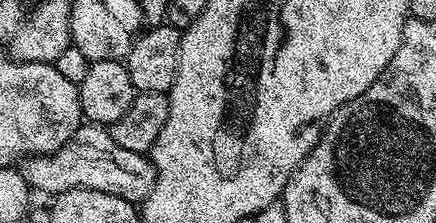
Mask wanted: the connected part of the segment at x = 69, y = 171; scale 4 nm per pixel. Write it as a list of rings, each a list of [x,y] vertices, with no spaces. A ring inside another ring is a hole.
[[[82,124],[56,154],[25,158],[18,169],[33,191],[41,190],[47,196],[85,186],[122,196],[126,201],[138,204],[153,190],[156,182],[156,169],[147,155],[130,152],[128,148],[115,143],[105,127],[95,124]]]

